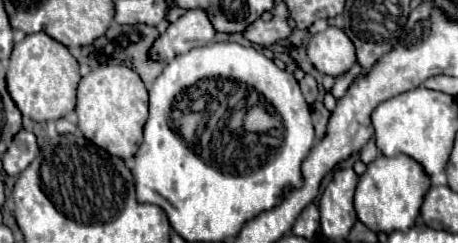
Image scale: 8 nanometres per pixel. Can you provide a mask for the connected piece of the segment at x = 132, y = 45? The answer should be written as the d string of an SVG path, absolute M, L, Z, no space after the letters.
M112 22L112 26L108 28L108 32L102 38L98 38L90 46L80 48L78 62L88 64L90 68L96 68L96 66L102 66L102 64L130 64L142 76L146 86L150 88L152 86L150 82L154 82L158 78L158 74L162 72L162 62L150 58L150 48L152 48L156 38L158 38L158 30L154 26L146 26L146 24L122 26L118 22Z

